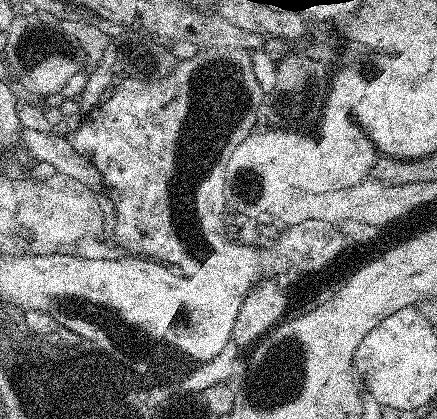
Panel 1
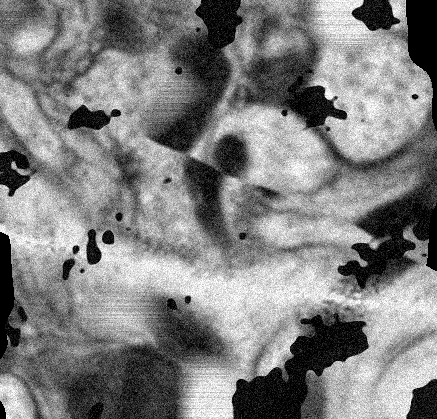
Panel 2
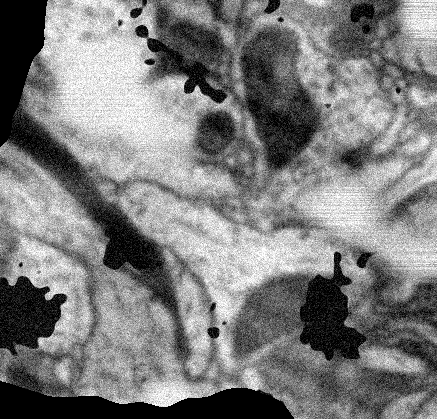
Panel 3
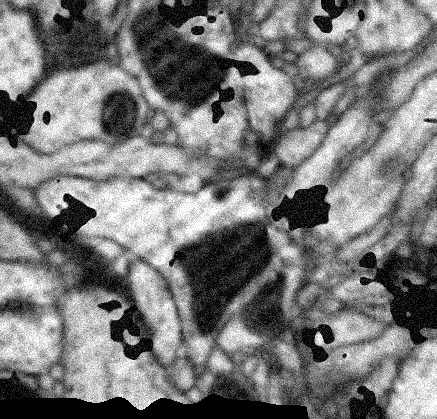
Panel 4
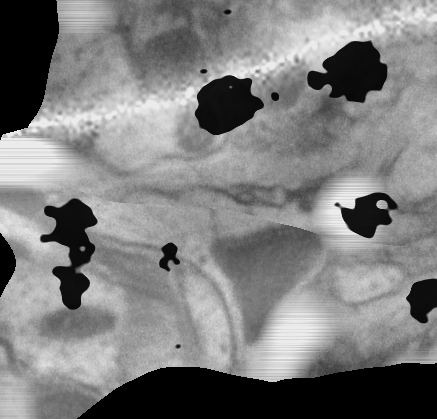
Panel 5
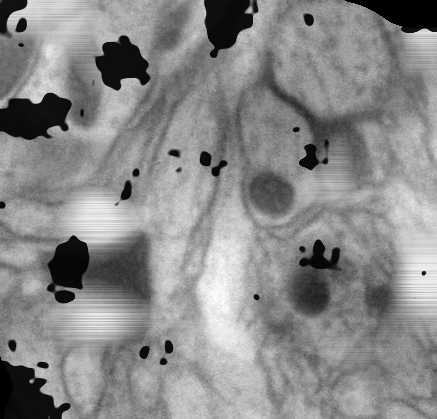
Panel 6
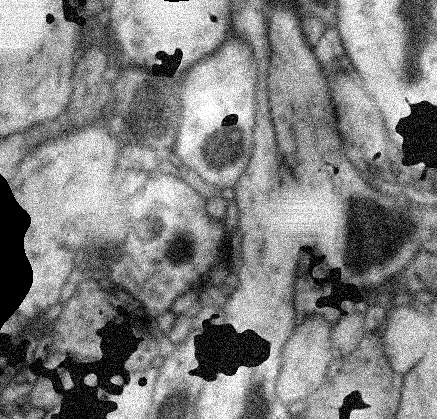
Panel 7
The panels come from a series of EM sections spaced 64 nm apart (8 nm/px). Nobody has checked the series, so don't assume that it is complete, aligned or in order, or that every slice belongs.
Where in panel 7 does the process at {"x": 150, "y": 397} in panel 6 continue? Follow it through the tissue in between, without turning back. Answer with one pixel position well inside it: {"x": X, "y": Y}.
{"x": 347, "y": 332}

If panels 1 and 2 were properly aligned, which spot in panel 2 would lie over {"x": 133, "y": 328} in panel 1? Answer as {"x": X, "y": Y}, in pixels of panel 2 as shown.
{"x": 178, "y": 323}

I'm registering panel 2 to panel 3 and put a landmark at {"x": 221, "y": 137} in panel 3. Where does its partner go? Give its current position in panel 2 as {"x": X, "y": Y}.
{"x": 228, "y": 160}

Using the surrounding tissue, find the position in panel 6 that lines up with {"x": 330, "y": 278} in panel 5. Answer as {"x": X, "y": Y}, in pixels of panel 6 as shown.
{"x": 91, "y": 345}

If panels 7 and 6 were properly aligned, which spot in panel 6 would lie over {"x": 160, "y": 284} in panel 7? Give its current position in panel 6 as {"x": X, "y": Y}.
{"x": 330, "y": 326}

